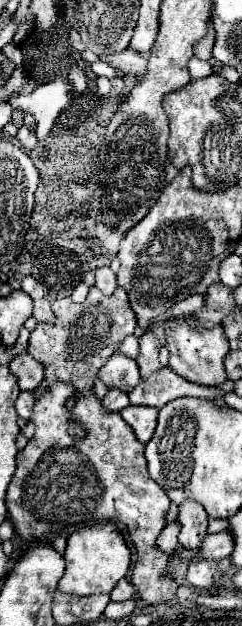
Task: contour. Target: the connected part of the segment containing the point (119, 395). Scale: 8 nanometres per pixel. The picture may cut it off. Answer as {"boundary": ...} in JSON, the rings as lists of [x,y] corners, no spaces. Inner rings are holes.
{"boundary":[[[110,389],[106,393],[106,397],[102,399],[102,407],[110,413],[114,411],[122,411],[124,407],[128,407],[128,395],[124,391],[118,391],[118,389]]]}

